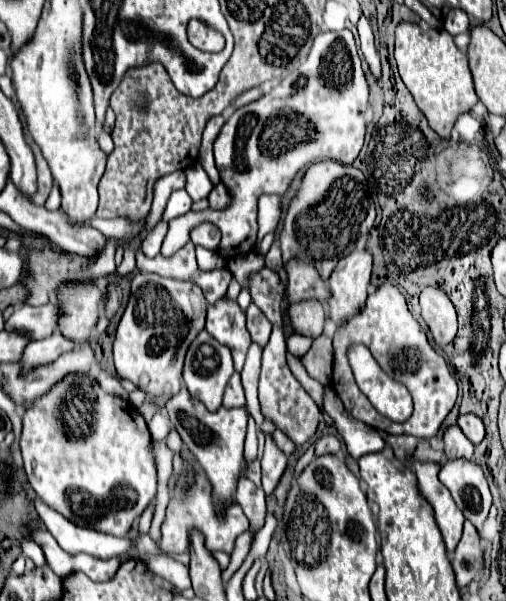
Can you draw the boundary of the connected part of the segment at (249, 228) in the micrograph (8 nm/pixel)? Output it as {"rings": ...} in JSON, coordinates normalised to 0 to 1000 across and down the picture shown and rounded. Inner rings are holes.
{"rings":[[[694,50],[626,57],[626,63],[619,67],[619,77],[615,77],[615,87],[611,87],[607,100],[575,126],[559,130],[543,143],[540,156],[528,153],[512,166],[468,180],[449,196],[449,203],[441,206],[433,226],[421,233],[425,273],[433,280],[441,306],[453,313],[453,319],[460,326],[457,343],[437,349],[437,353],[417,349],[417,346],[397,349],[397,353],[381,353],[377,349],[370,356],[354,359],[354,363],[334,366],[334,386],[326,393],[318,423],[322,426],[338,426],[354,413],[362,413],[377,399],[374,396],[377,383],[385,376],[401,373],[401,369],[417,369],[417,373],[425,373],[437,383],[441,399],[437,399],[437,409],[433,409],[433,423],[441,429],[457,429],[457,426],[468,426],[468,423],[488,423],[504,409],[504,399],[508,399],[508,333],[512,333],[516,323],[551,323],[551,326],[559,326],[571,316],[583,290],[595,280],[603,280],[611,273],[623,273],[623,270],[634,270],[634,266],[666,266],[674,273],[698,273],[698,266],[706,263],[709,250],[717,246],[717,233],[721,233],[721,180],[725,180],[725,170],[729,170],[729,143],[725,143],[721,123],[713,116],[713,97],[706,90],[706,77],[702,77]],[[555,183],[579,183],[579,190],[571,196],[563,196],[563,193],[540,196],[540,190],[555,190]],[[603,210],[607,210],[607,233],[587,236],[575,246],[559,246],[551,253],[532,250],[536,243],[543,243],[543,236],[575,233],[575,226],[595,233],[603,226]]]}

